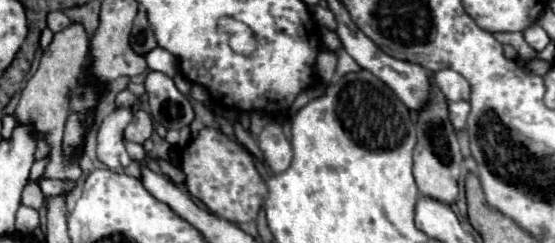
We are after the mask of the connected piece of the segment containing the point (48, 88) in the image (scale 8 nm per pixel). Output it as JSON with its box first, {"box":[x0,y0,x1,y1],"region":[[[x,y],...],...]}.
{"box":[16,24,90,180],"region":[[[70,24],[62,32],[56,32],[50,46],[44,50],[38,72],[28,80],[26,90],[20,96],[18,108],[16,108],[16,118],[22,124],[32,124],[38,134],[44,134],[48,144],[50,144],[50,162],[44,170],[46,178],[70,178],[78,180],[82,170],[78,164],[66,164],[62,160],[62,132],[64,132],[64,122],[70,114],[70,96],[74,94],[82,68],[88,58],[88,44],[90,36],[86,34],[82,24]]]}

